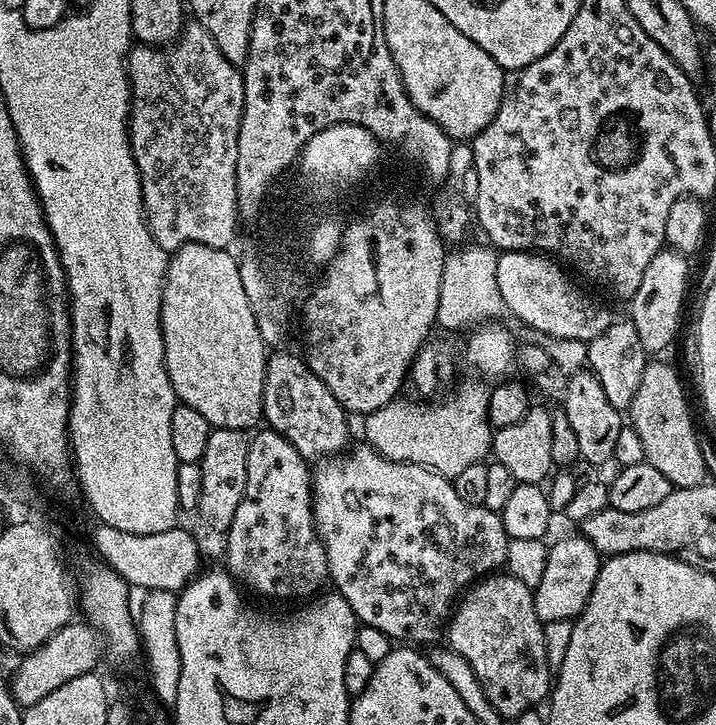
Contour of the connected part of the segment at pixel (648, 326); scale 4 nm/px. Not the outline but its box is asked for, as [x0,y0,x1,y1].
[630,250,688,354]

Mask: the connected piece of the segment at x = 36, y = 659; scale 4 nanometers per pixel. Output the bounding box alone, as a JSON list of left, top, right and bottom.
[11,622,102,709]

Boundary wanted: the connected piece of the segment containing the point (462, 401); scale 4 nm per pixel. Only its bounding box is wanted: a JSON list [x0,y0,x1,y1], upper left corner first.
[363,380,493,478]

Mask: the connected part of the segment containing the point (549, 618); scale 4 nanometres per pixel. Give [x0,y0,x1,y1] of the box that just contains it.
[534,534,602,624]

